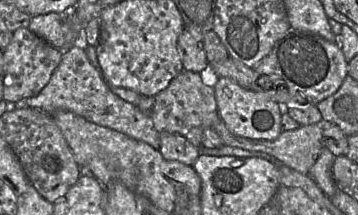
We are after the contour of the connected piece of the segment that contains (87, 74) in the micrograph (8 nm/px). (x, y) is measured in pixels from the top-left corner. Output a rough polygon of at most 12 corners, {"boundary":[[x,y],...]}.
{"boundary":[[82,39],[17,106],[70,111],[160,147],[149,113],[111,91]]}

